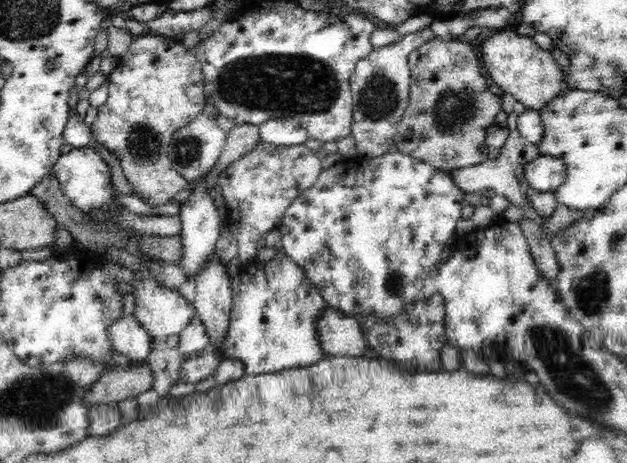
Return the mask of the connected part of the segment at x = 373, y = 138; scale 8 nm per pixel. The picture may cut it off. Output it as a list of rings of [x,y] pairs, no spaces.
[[[429,25],[424,29],[404,35],[399,38],[399,41],[395,41],[394,44],[375,48],[373,53],[367,56],[366,59],[358,61],[354,72],[350,75],[350,88],[354,102],[352,134],[355,138],[355,151],[358,155],[379,157],[389,151],[389,145],[393,143],[398,130],[399,120],[405,114],[408,107],[408,89],[411,83],[408,54],[431,38],[435,38],[435,34]]]

